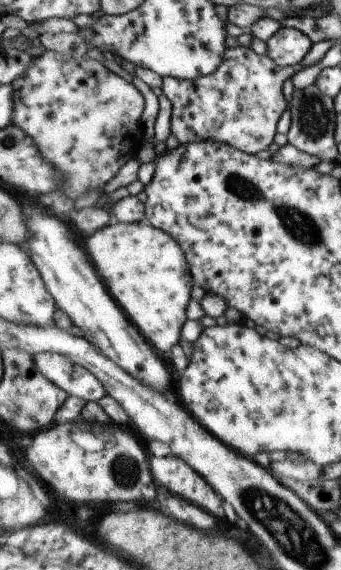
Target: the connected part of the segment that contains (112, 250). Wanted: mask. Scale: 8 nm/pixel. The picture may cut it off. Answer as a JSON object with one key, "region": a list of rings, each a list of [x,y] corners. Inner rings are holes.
{"region":[[[118,221],[85,238],[82,243],[90,260],[94,260],[94,266],[98,268],[98,272],[106,281],[106,286],[114,294],[114,300],[118,300],[122,308],[125,308],[127,316],[141,331],[142,336],[154,348],[168,355],[172,348],[183,339],[182,326],[189,319],[189,302],[196,285],[190,272],[185,248],[182,248],[182,245],[178,244],[178,239],[170,233],[156,228],[147,221],[136,223]]]}

